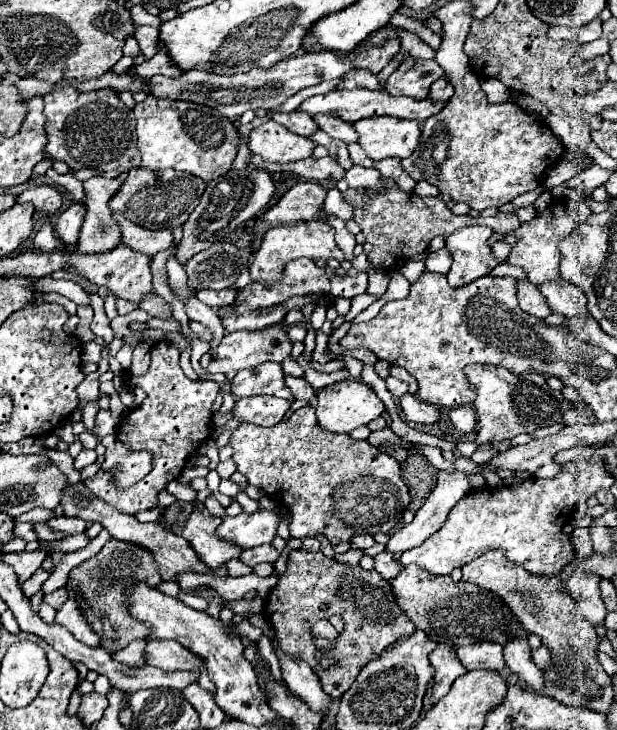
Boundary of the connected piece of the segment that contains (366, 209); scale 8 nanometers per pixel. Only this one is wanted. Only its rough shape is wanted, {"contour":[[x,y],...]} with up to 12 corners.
{"contour":[[349,187],[343,199],[373,245],[369,263],[397,271],[437,235],[487,225],[509,235],[515,213],[457,217],[441,195]]}

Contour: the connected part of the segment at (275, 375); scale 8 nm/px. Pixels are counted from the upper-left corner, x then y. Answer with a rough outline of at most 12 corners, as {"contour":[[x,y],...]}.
{"contour":[[275,363],[239,371],[233,377],[237,399],[275,395],[295,397]]}

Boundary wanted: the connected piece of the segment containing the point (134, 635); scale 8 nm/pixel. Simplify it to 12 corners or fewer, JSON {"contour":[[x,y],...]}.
{"contour":[[111,539],[69,573],[91,605],[97,635],[107,617],[119,639],[107,651],[145,639],[127,613],[127,591],[157,587],[151,553]]}

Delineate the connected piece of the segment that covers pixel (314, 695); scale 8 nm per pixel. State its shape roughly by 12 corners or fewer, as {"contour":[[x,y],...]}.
{"contour":[[277,651],[287,687],[315,711],[331,697],[307,661]]}

